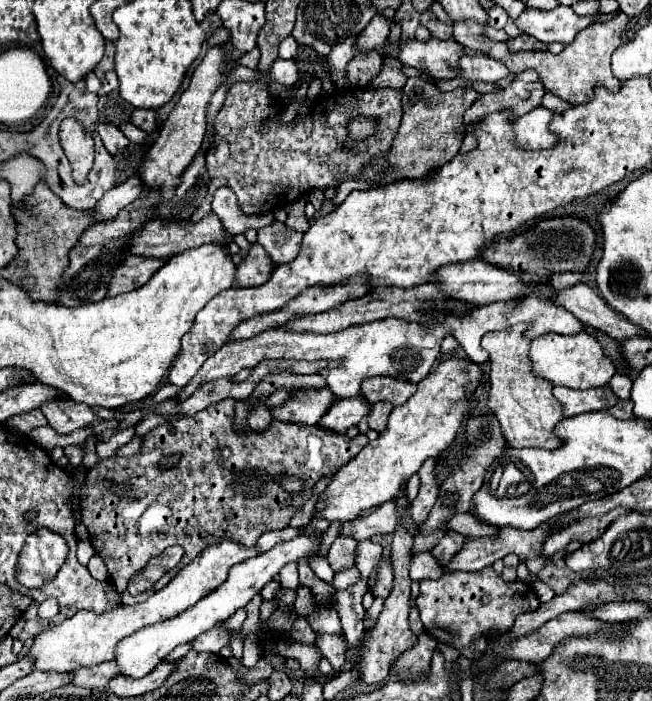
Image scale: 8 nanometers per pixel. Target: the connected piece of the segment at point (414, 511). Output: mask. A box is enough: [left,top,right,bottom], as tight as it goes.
[410,458,438,523]

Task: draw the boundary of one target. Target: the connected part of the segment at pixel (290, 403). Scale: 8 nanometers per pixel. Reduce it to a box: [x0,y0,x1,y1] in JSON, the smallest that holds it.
[270,387,334,425]

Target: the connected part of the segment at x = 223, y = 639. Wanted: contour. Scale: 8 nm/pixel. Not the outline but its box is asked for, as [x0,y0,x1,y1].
[190,623,230,653]

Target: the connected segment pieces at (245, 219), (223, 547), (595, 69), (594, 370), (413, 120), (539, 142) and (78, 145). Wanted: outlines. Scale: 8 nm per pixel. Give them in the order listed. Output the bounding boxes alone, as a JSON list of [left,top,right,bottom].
[[211,187,274,235],[26,539,258,673],[454,13,630,105],[530,331,616,389],[362,77,480,181],[512,105,560,151],[60,119,94,183]]

